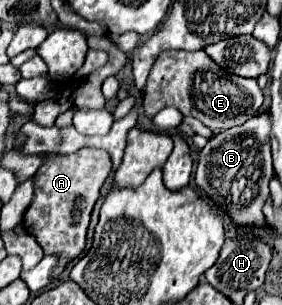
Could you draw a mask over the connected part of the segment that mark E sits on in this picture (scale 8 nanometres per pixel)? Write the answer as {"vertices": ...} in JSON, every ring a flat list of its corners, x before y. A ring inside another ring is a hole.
{"vertices":[[165,50,157,56,151,66,147,92,143,100,143,110,149,118,153,118,165,106,179,108,185,116,193,116,201,120,211,130,231,128,253,118,263,104,263,92,257,86,257,80,239,78,235,74,225,72,217,66,203,50,185,52,185,50]]}

